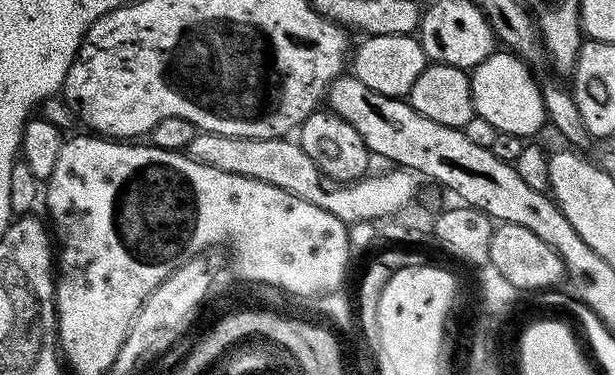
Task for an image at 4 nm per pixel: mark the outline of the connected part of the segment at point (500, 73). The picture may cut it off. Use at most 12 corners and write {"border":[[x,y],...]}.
{"border":[[514,52],[470,71],[478,117],[530,139],[548,121],[540,83]]}

